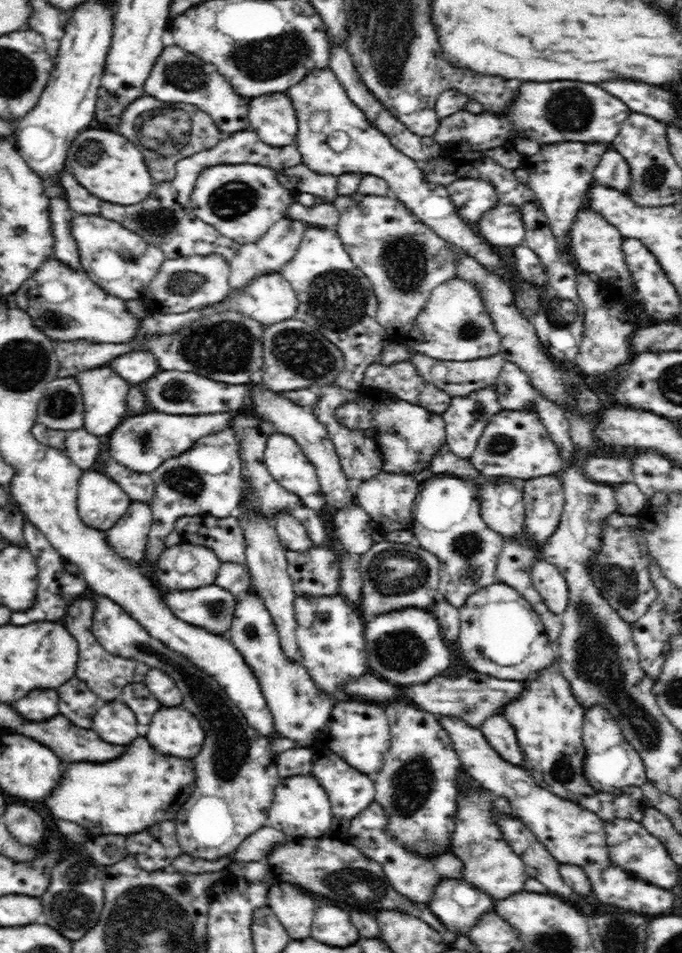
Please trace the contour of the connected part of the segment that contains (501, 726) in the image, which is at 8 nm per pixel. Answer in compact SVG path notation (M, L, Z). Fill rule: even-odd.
M498 713L498 716L489 716L479 729L502 759L514 766L522 766L525 753L518 744L516 729L505 715Z

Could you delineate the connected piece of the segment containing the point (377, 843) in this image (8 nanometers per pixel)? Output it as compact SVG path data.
M376 802L363 809L356 818L352 818L350 824L352 824L350 844L381 864L394 890L406 896L407 899L428 904L442 878L454 878L456 881L461 881L465 863L461 857L453 853L453 848L448 852L438 852L426 857L409 852L400 840L389 836L388 816Z

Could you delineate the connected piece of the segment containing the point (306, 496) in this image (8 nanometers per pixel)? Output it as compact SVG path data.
M272 433L267 437L265 448L265 465L270 474L287 490L302 499L302 502L314 511L321 512L327 503L323 498L322 489L319 487L319 480L315 466L308 460L302 452L301 446L297 444L293 437L286 433Z

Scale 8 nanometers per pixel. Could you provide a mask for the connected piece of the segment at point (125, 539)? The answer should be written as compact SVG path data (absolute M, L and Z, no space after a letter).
M133 501L122 518L105 533L122 557L144 564L143 552L152 523L150 505L145 501Z

